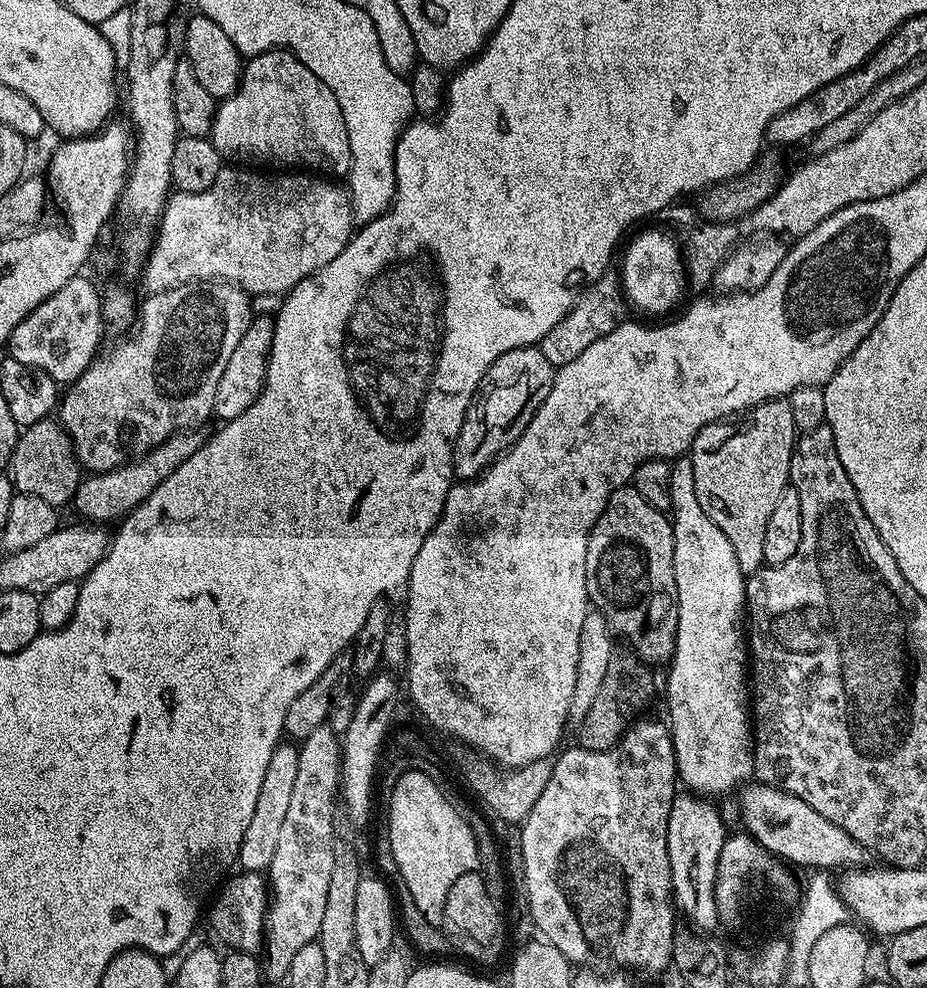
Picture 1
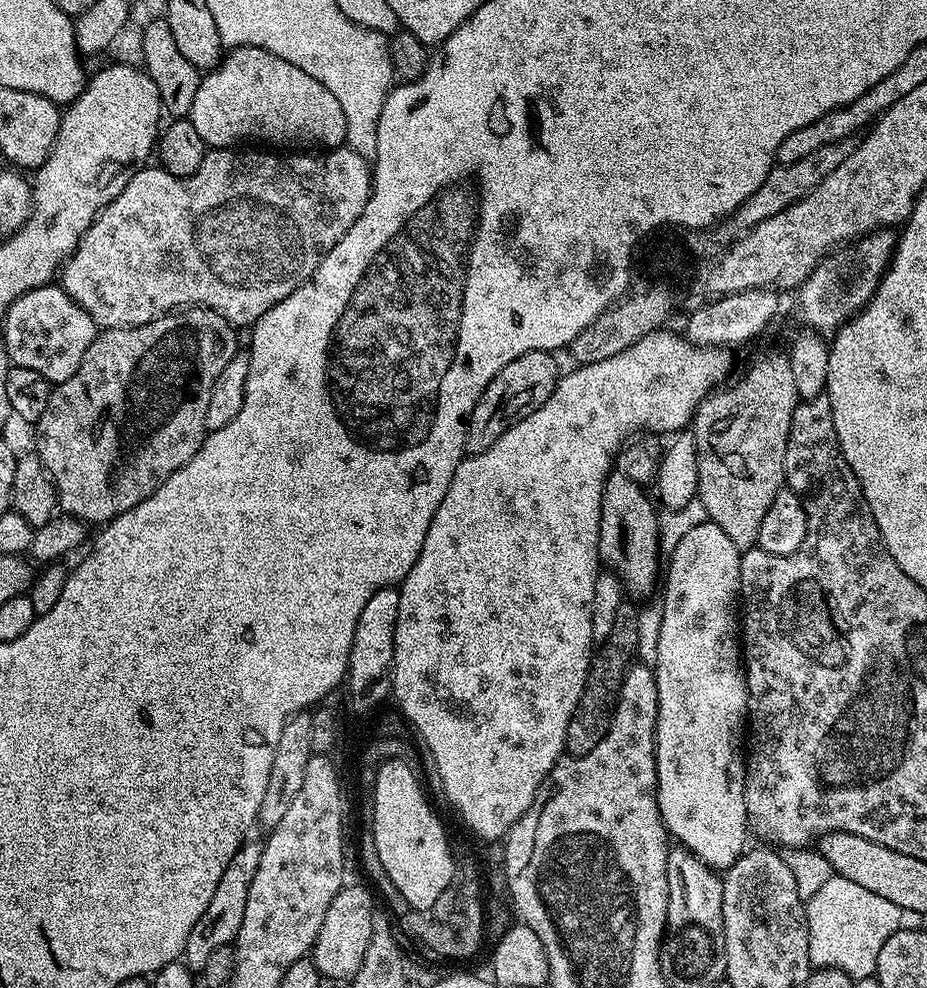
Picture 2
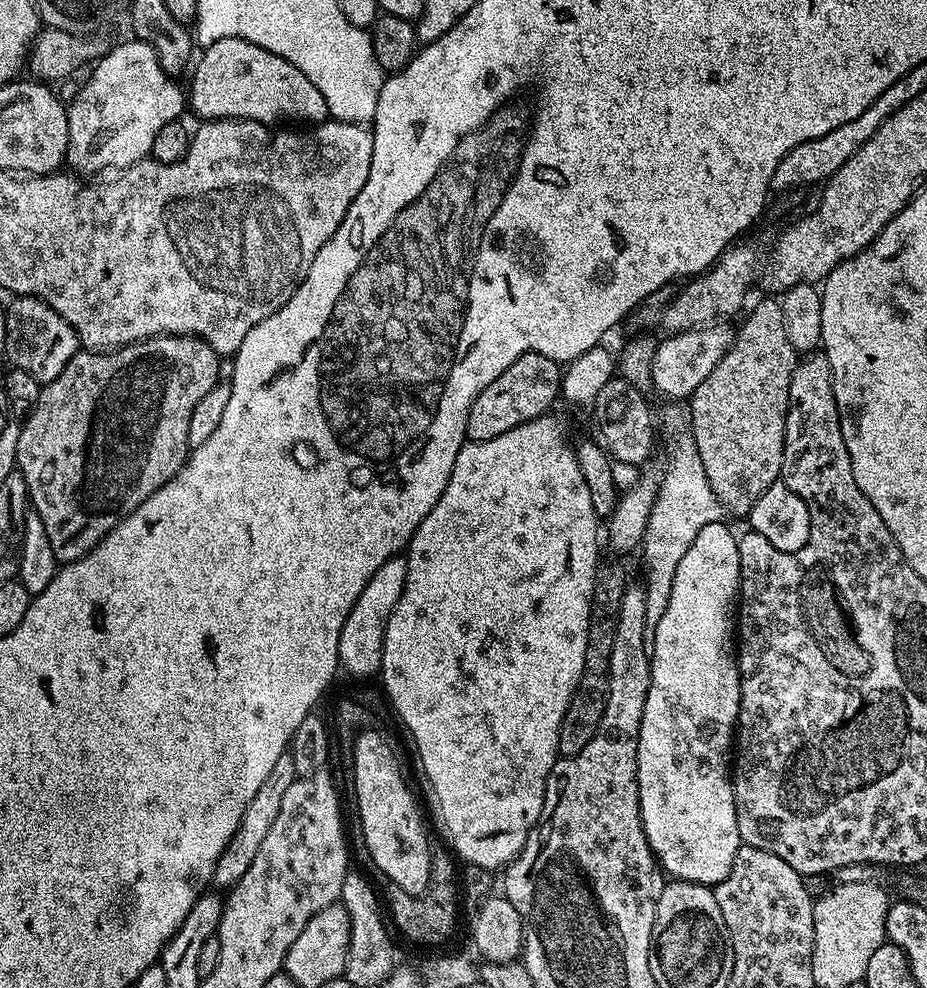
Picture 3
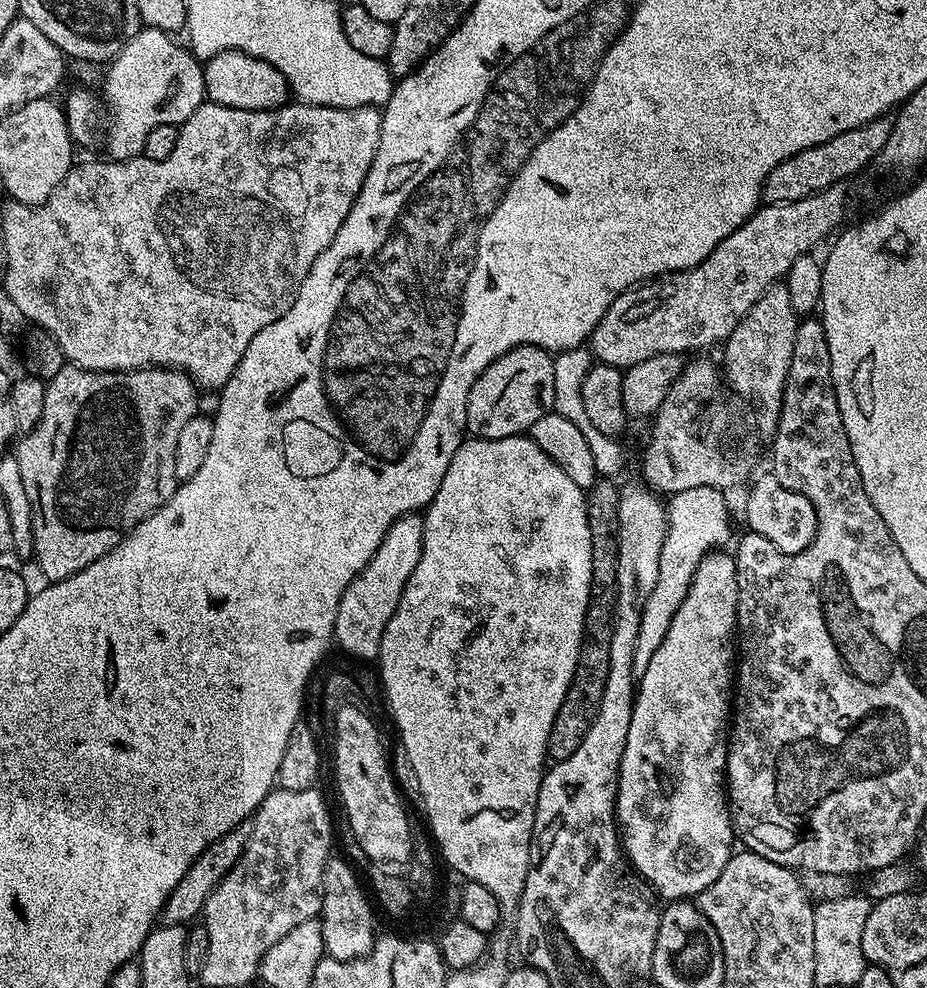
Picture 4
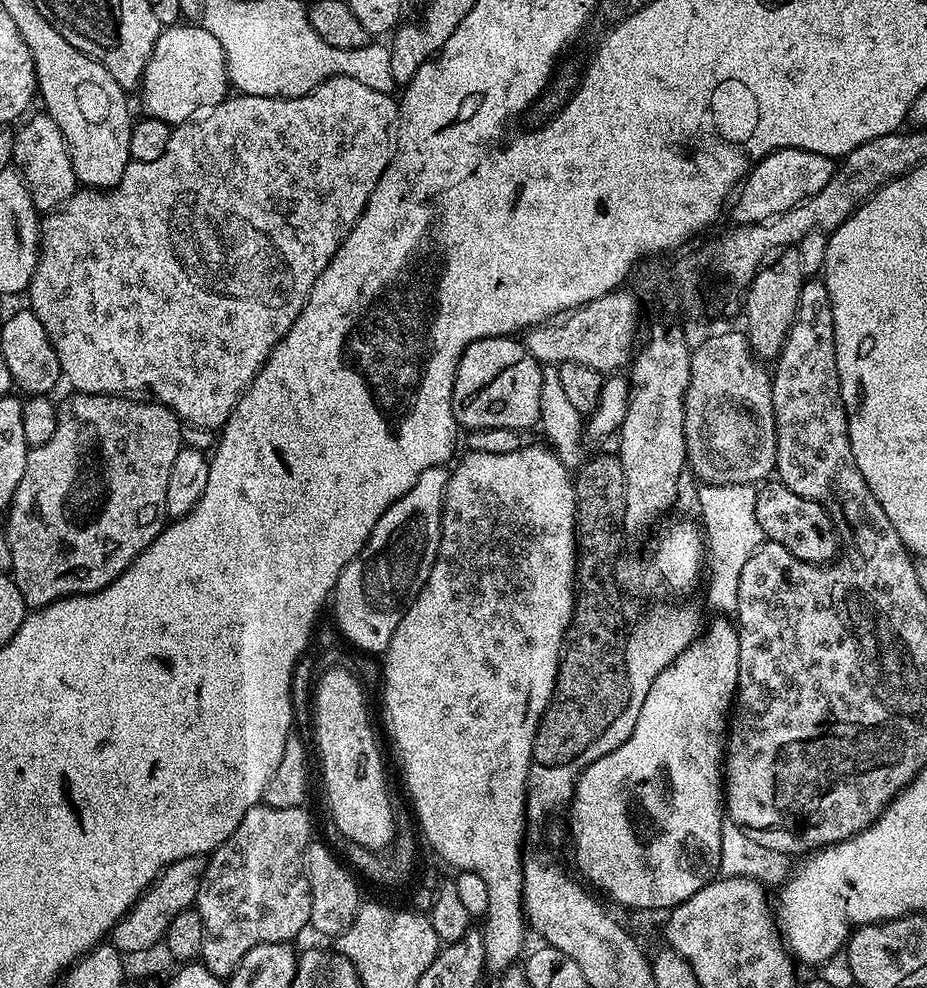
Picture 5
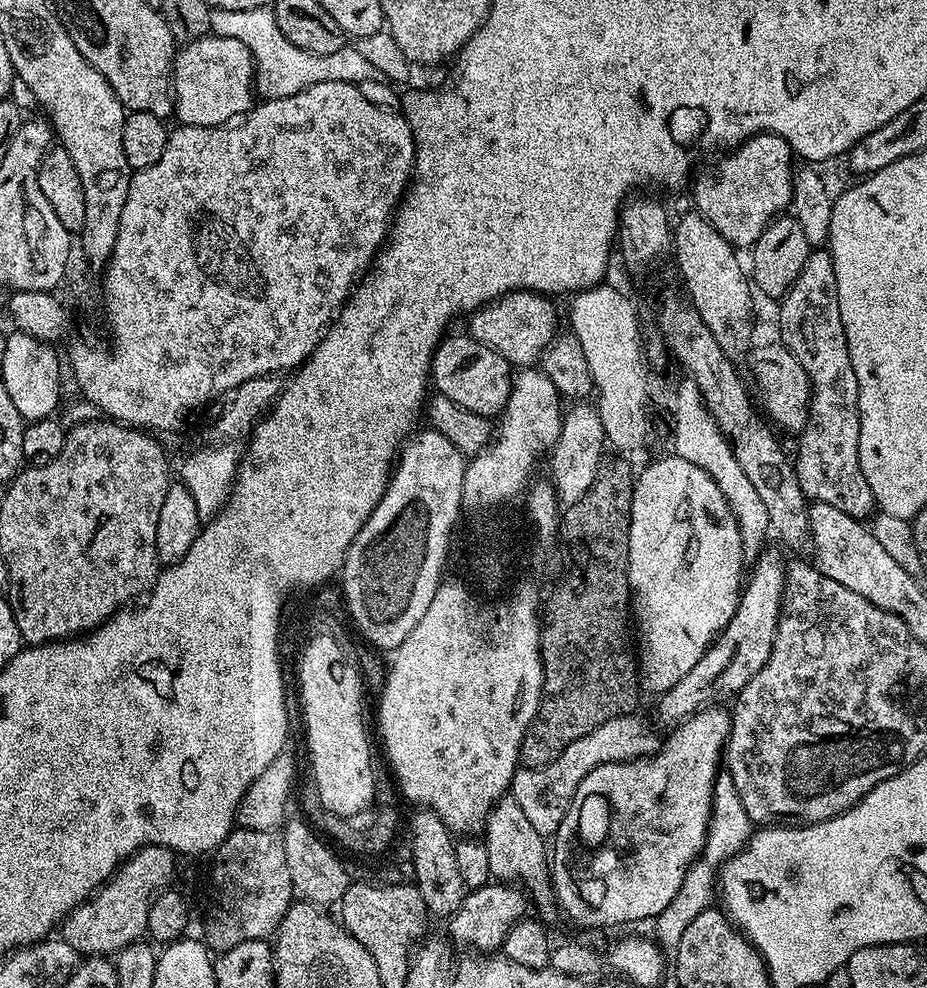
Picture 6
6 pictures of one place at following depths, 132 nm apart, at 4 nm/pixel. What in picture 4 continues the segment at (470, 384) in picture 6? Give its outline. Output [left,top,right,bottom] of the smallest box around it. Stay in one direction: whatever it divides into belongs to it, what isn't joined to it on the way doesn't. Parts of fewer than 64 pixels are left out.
[466,344,553,440]

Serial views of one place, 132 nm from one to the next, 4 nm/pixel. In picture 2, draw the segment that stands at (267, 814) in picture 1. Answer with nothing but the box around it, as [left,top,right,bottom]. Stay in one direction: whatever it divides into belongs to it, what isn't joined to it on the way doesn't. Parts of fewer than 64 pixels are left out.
[182,842,263,970]

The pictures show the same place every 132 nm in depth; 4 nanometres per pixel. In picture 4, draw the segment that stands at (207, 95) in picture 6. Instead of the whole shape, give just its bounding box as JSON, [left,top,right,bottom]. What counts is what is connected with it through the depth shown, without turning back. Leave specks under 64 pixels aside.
[102,27,206,160]

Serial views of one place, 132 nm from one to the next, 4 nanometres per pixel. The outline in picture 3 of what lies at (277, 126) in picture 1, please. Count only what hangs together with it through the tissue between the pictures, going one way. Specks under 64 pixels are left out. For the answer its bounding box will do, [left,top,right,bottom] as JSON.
[190,38,329,126]

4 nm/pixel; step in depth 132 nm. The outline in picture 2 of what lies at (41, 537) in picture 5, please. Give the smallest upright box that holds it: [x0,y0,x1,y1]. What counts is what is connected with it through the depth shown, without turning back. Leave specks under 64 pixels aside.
[34,306,238,526]

